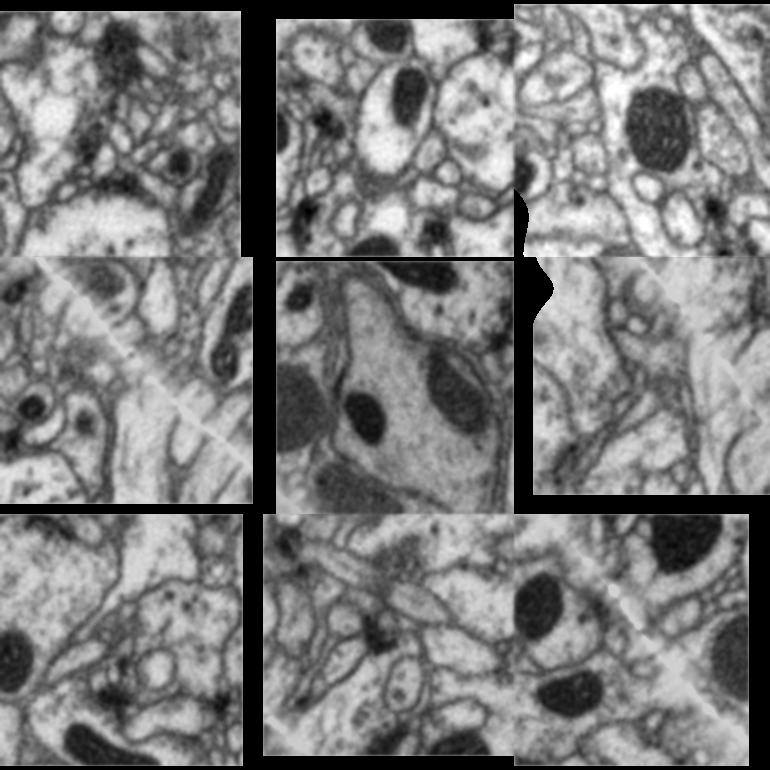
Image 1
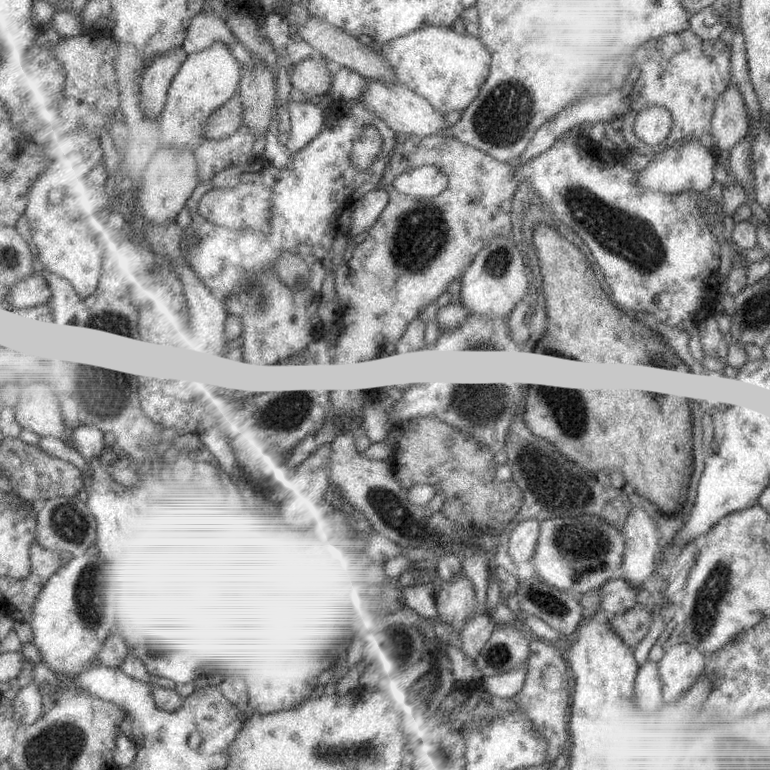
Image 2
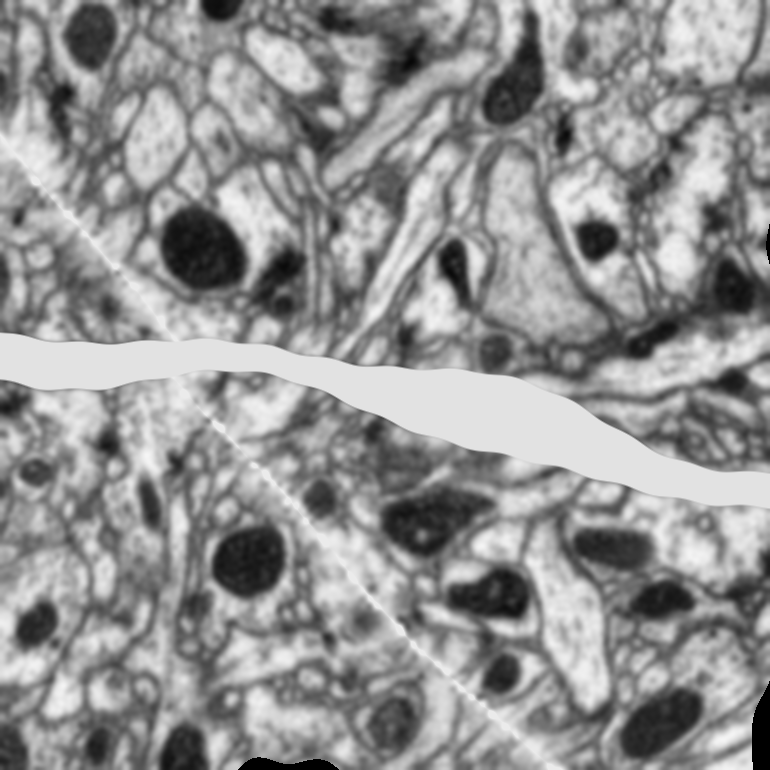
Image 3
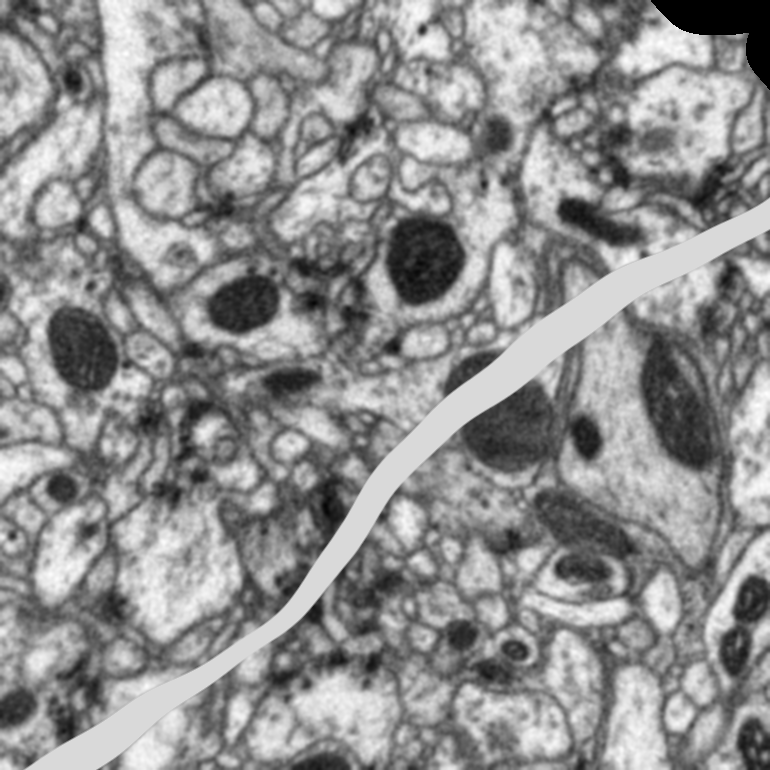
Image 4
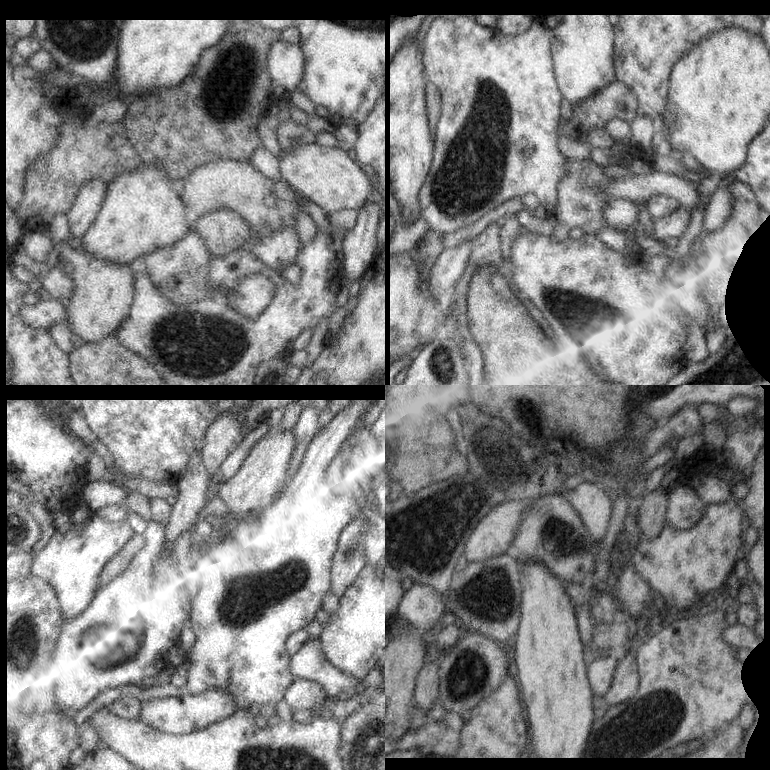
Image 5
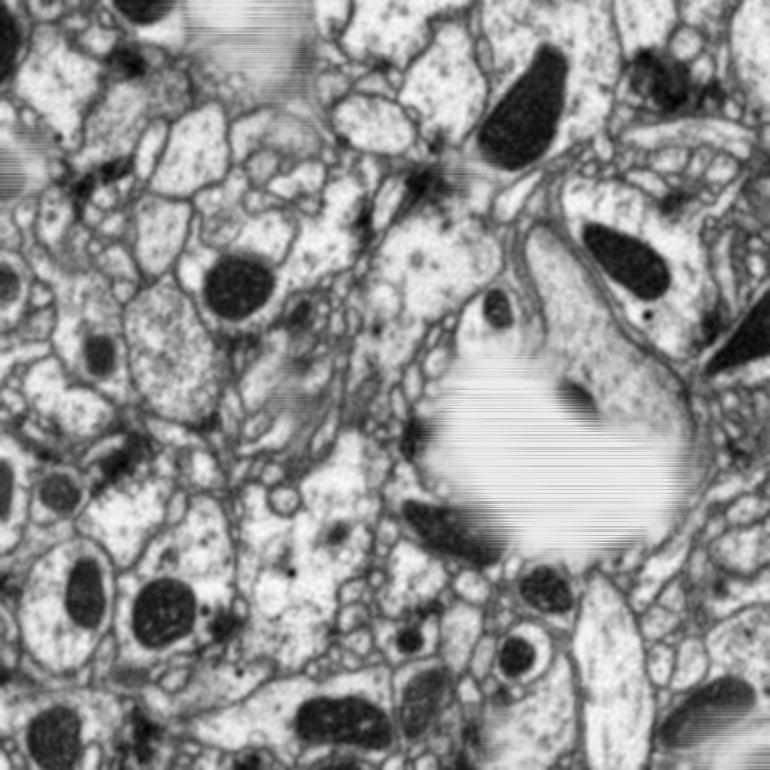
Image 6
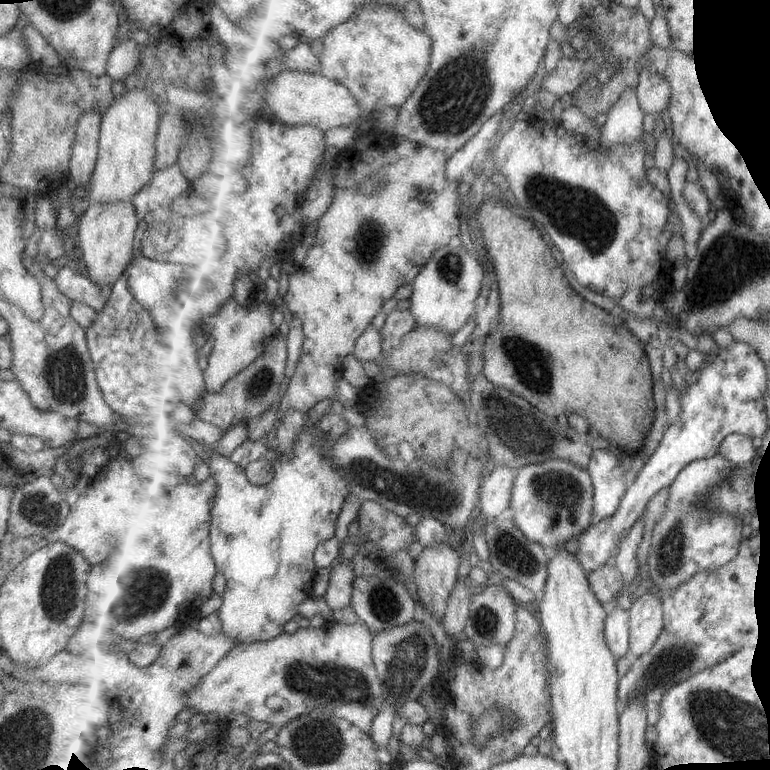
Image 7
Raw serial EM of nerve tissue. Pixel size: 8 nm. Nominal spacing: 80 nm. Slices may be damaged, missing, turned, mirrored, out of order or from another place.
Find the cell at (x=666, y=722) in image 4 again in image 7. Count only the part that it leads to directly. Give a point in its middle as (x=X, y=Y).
(x=617, y=625)

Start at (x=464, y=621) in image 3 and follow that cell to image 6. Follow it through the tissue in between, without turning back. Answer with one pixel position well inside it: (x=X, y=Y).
(x=472, y=587)

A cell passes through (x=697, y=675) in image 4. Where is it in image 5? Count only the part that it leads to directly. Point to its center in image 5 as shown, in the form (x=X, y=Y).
(x=625, y=684)

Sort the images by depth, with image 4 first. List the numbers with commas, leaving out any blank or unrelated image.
4, 1, 2, 7, 6, 5, 3

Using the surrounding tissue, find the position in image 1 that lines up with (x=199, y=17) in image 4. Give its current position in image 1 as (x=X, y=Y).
(x=751, y=267)

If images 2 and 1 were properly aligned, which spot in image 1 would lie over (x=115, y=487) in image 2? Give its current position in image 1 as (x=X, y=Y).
(x=669, y=233)

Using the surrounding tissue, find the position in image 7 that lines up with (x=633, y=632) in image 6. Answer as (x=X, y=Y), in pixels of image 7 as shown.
(x=593, y=595)

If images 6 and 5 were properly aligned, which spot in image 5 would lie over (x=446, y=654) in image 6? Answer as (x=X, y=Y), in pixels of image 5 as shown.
(x=387, y=673)

